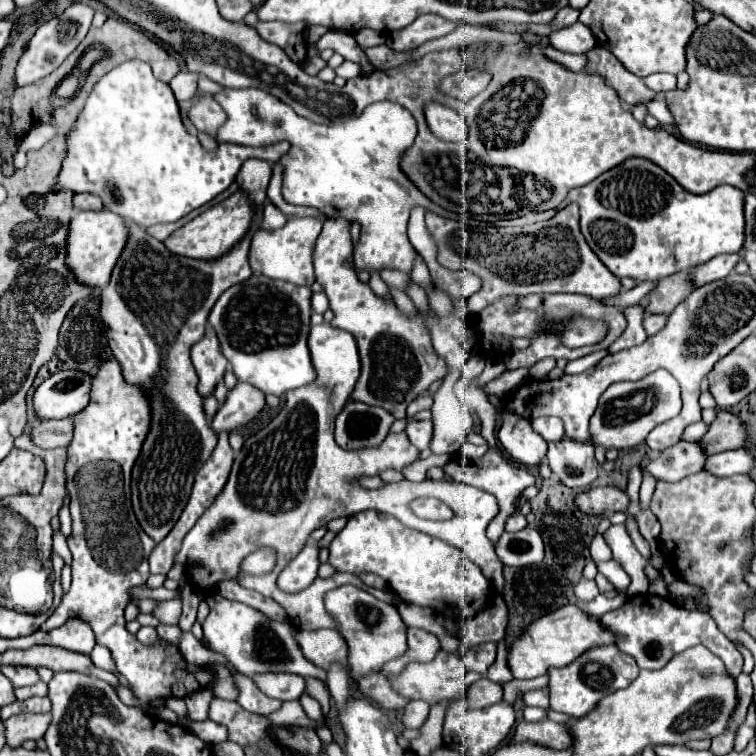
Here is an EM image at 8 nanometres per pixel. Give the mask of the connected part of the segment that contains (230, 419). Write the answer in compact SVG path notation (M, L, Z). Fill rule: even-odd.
M238 382L228 392L228 402L224 402L224 406L220 406L220 410L216 412L212 420L212 430L216 434L232 432L238 426L244 426L250 420L254 420L264 406L266 406L266 394L262 390Z

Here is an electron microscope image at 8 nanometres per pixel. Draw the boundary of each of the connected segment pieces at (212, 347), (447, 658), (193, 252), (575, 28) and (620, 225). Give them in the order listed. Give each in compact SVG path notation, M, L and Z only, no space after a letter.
M206 328L204 340L200 340L192 346L192 362L194 362L194 368L200 378L200 382L198 382L200 396L210 396L214 392L216 384L222 380L222 376L226 372L226 364L228 364L228 360L220 352L218 338L212 328Z
M442 650L440 654L436 654L434 662L410 662L396 678L392 678L392 688L408 700L424 700L432 706L444 700L460 698L464 676L466 676L466 666L462 662L462 656Z
M234 192L230 198L226 198L222 204L212 206L210 210L202 212L200 216L196 216L194 220L190 220L188 224L184 224L182 228L178 228L176 232L172 232L164 244L170 252L180 254L180 256L188 256L188 258L218 258L224 252L228 252L236 242L242 240L242 236L248 232L252 222L252 204L248 200L248 194L244 192Z
M574 22L570 26L564 26L552 34L548 34L550 44L562 52L572 52L572 54L584 54L596 46L596 40L588 26L582 22Z
M630 158L594 182L570 190L566 202L580 206L582 234L592 252L616 278L630 276L636 282L658 282L674 272L704 264L718 254L740 252L744 244L744 192L734 186L718 186L708 194L690 194L660 166L644 158Z

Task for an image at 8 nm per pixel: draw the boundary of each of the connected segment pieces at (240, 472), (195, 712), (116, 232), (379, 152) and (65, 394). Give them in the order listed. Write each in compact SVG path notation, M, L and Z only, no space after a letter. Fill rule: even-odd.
M330 324L312 326L308 336L308 350L316 370L316 378L308 386L286 392L286 404L280 414L260 432L250 436L242 450L236 454L230 478L224 490L216 496L214 504L198 518L194 528L186 534L182 550L176 556L178 564L188 566L192 582L202 592L214 592L220 580L238 578L240 562L246 554L260 546L270 546L278 552L276 568L266 576L242 576L240 586L260 592L266 598L276 600L288 614L288 620L298 630L336 628L330 614L324 610L324 594L342 584L354 584L378 600L392 602L388 590L376 590L366 586L358 576L335 572L329 578L316 578L306 590L298 594L286 594L276 586L276 578L282 568L296 558L304 548L312 530L326 526L334 518L350 518L364 510L376 510L392 514L408 528L416 528L424 534L436 536L456 548L460 548L474 564L478 564L484 576L490 580L496 592L504 590L502 562L494 552L494 544L486 538L484 530L488 522L498 514L496 498L478 488L458 482L386 482L376 490L364 490L354 480L360 476L378 476L386 468L402 470L406 464L419 457L419 450L408 439L406 432L389 433L379 447L360 450L344 450L334 440L334 420L348 402L352 388L360 376L360 356L352 334L334 330ZM420 496L432 496L450 504L456 510L454 520L434 522L414 516L408 502Z
M200 690L200 692L194 692L190 696L184 698L186 706L188 706L188 716L190 720L208 720L208 706L210 706L210 700L214 698L212 690Z
M78 212L72 216L68 228L68 246L66 246L66 266L74 278L90 288L104 288L110 282L112 268L128 240L128 230L124 218L114 212Z
M222 88L222 92L214 94L214 100L228 114L226 124L218 130L220 142L244 146L272 146L272 142L282 140L290 142L290 150L280 162L284 168L282 196L286 202L314 206L326 218L340 216L348 222L356 220L362 226L360 242L354 252L358 268L398 268L406 274L412 270L412 262L408 262L406 256L408 246L404 238L400 238L402 210L420 204L440 214L440 208L424 198L400 170L400 158L416 138L416 120L406 108L392 102L376 102L364 108L356 118L326 126L300 118L290 106L260 88ZM390 236L404 248L402 256L398 250L392 252Z
M56 372L34 390L32 410L40 420L74 416L86 408L90 386L92 376L86 372Z

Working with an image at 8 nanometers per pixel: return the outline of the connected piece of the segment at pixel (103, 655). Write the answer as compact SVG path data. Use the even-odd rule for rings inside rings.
M96 646L96 648L90 652L90 658L92 658L92 662L94 662L96 666L100 666L100 668L104 668L104 670L110 670L110 672L114 673L124 686L130 688L130 684L128 684L127 680L118 673L118 670L116 670L114 660L112 660L108 648L104 648L104 646Z

